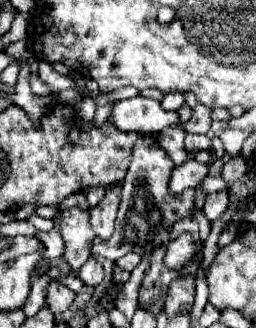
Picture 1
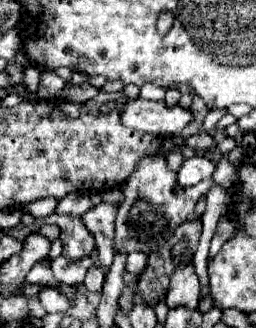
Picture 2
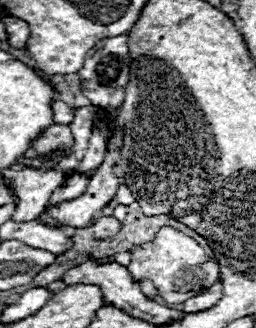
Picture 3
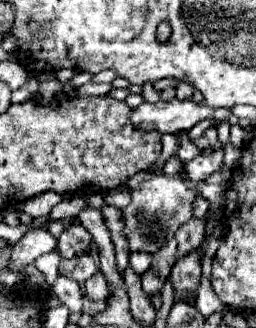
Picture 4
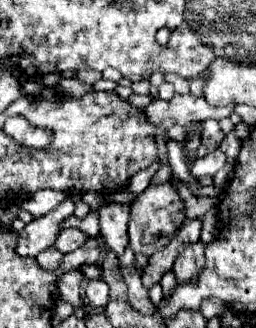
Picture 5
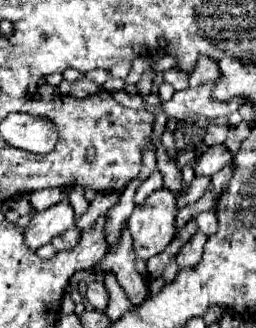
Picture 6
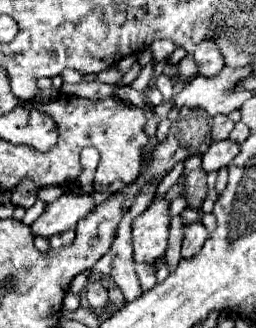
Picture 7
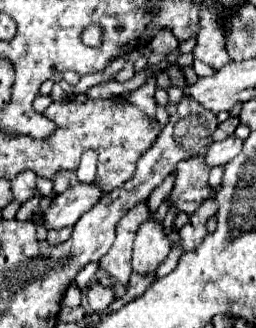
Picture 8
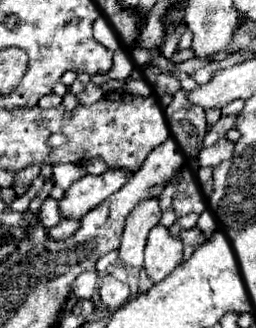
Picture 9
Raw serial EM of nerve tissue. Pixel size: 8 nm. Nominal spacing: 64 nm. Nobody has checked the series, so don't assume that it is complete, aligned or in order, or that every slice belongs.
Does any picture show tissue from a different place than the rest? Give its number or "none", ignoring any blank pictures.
3

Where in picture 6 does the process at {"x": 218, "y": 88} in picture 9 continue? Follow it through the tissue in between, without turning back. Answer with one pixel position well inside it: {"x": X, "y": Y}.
{"x": 192, "y": 102}

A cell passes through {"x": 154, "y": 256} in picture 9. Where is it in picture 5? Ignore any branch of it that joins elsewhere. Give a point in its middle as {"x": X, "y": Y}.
{"x": 155, "y": 216}

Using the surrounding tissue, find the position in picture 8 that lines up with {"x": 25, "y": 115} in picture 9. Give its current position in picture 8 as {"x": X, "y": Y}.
{"x": 19, "y": 118}

